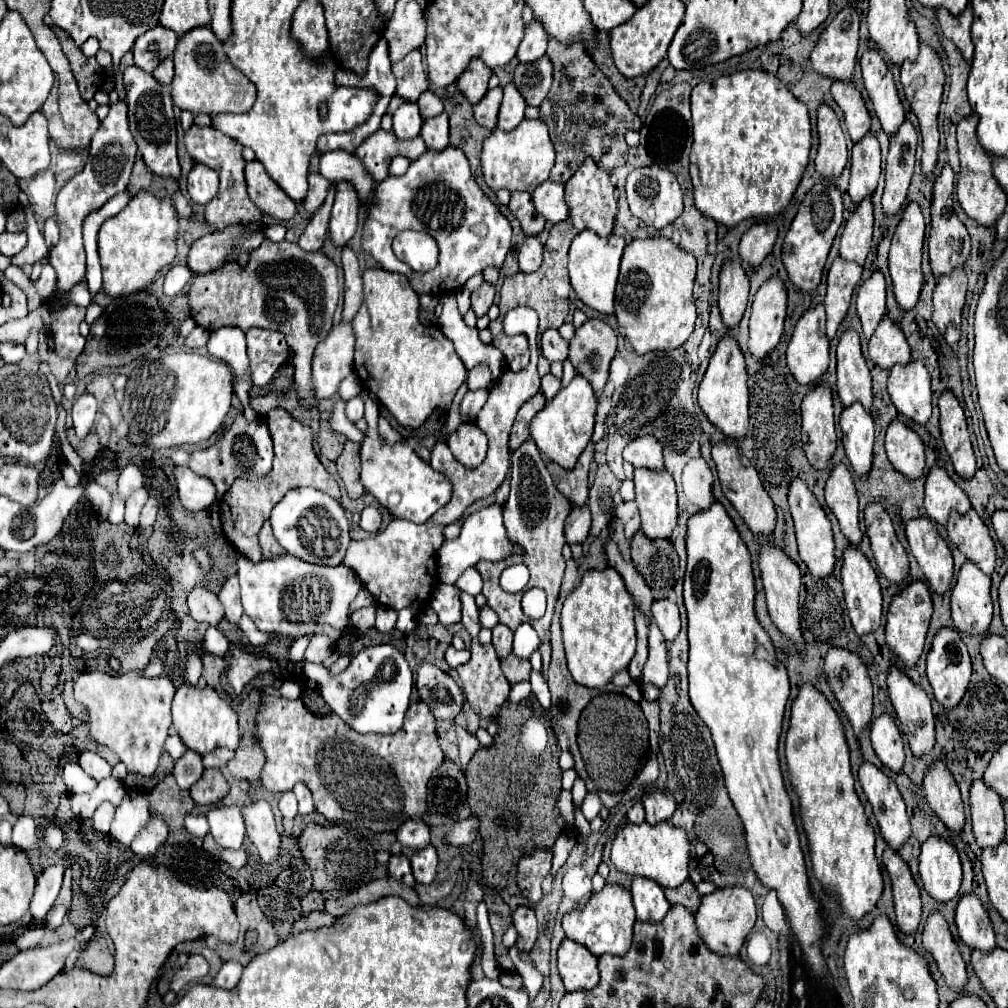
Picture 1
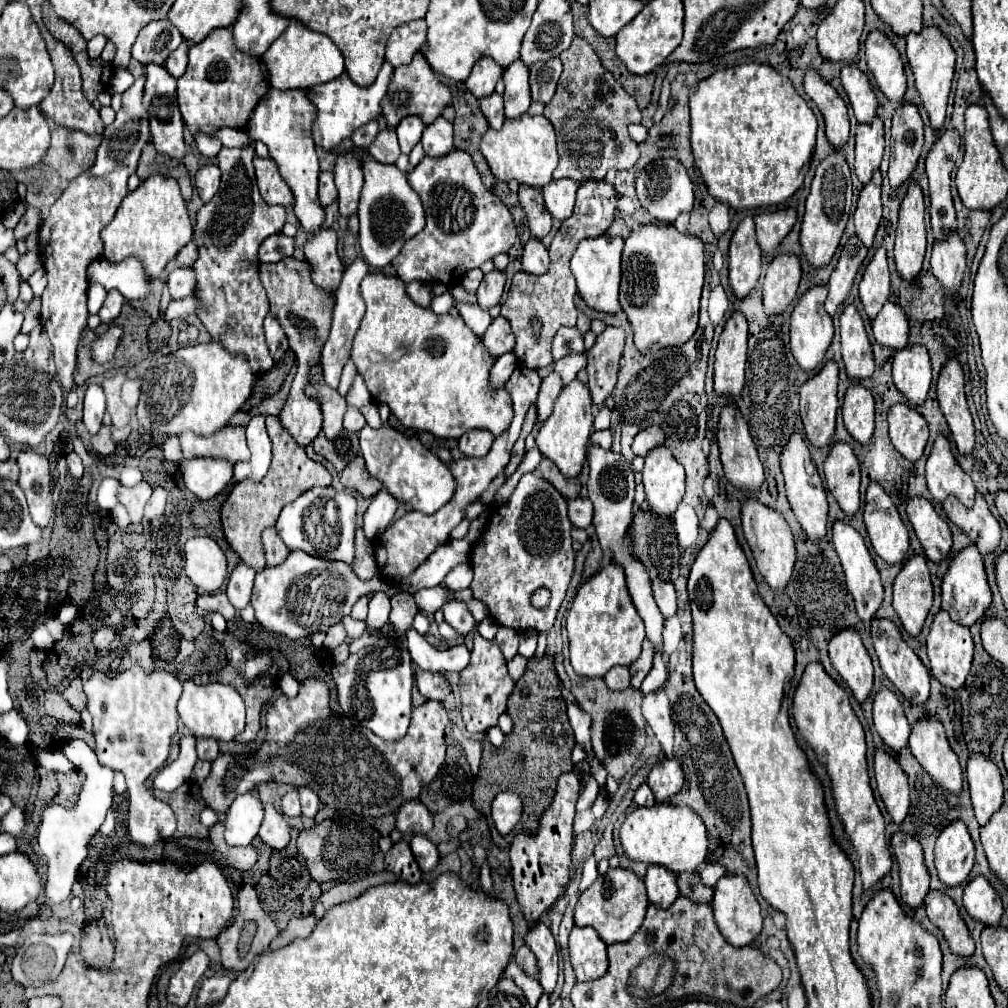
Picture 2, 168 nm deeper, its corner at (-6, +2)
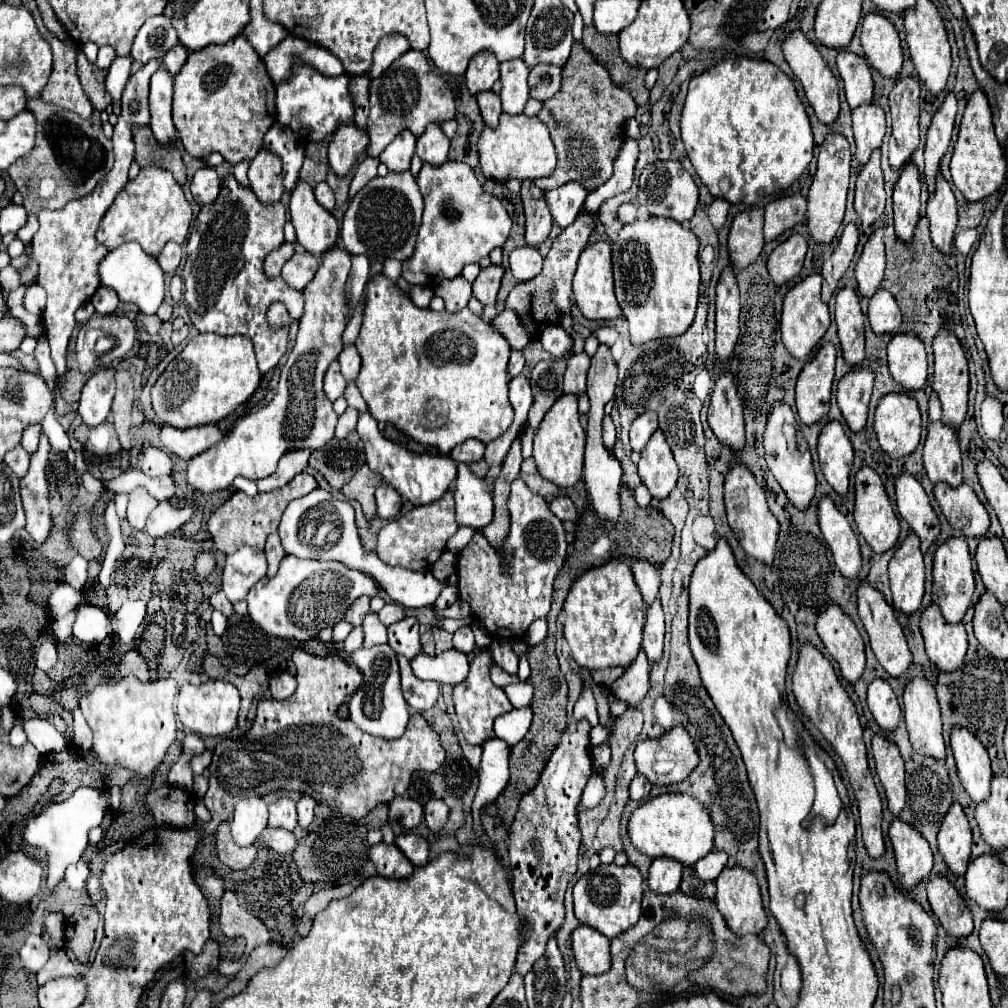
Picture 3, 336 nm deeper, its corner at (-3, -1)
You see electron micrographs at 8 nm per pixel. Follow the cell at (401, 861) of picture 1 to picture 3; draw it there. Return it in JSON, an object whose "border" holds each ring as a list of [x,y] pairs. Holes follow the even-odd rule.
{"border":[[[395,843],[375,845],[369,851],[369,859],[375,863],[379,875],[391,877],[391,879],[407,879],[413,875],[413,869],[415,869]]]}

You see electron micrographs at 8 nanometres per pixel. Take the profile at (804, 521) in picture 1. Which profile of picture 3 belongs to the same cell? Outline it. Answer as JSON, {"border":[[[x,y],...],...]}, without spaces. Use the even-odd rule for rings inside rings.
{"border":[[[785,403],[775,405],[769,413],[767,429],[765,429],[765,461],[771,473],[775,475],[775,479],[779,481],[781,489],[785,491],[787,499],[791,501],[791,505],[799,509],[801,513],[805,513],[815,497],[817,481],[815,481],[815,471],[811,465],[811,453],[809,453],[807,441],[803,439],[803,433],[799,431],[799,425],[795,421],[791,407]]]}

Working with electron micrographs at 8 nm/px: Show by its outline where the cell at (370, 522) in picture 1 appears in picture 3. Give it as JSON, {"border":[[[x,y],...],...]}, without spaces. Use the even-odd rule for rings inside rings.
{"border":[[[381,485],[375,493],[375,499],[377,499],[377,515],[381,519],[389,521],[397,517],[397,513],[401,511],[401,505],[403,505],[401,495],[395,489],[391,489],[391,485]]]}

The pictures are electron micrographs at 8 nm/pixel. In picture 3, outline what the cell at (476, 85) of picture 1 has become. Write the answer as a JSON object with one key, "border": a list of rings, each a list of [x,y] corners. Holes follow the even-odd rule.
{"border":[[[479,53],[469,61],[469,69],[465,73],[467,89],[477,95],[483,91],[489,91],[493,83],[499,79],[499,63],[493,53]]]}

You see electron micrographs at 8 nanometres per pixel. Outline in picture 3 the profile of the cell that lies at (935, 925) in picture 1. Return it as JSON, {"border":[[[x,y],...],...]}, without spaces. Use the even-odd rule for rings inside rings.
{"border":[[[945,877],[929,879],[927,899],[935,917],[951,937],[965,939],[973,931],[973,917],[969,907]]]}

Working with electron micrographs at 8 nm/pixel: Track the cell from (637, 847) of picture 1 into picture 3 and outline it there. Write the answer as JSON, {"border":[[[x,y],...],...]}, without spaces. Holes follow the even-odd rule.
{"border":[[[663,793],[631,813],[627,821],[627,835],[633,847],[651,859],[671,857],[685,867],[693,867],[711,851],[713,823],[711,817],[707,817],[707,809],[703,809],[703,805],[699,805],[699,801],[695,801],[691,795]]]}

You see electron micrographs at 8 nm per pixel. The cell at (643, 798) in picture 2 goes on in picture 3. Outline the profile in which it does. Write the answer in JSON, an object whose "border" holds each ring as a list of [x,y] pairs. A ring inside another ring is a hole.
{"border":[[[637,775],[637,777],[633,779],[633,783],[631,783],[631,789],[629,789],[633,801],[645,799],[645,797],[649,795],[649,791],[651,791],[651,783],[649,783],[643,775]]]}

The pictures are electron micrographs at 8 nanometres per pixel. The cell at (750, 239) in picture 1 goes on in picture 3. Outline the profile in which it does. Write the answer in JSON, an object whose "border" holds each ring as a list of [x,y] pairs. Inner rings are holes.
{"border":[[[791,195],[783,199],[775,199],[765,207],[765,243],[777,239],[787,229],[795,227],[805,219],[807,201],[801,195]]]}

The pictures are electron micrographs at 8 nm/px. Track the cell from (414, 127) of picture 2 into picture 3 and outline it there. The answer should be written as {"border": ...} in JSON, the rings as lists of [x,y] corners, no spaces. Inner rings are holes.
{"border":[[[405,129],[379,155],[379,159],[389,167],[389,171],[405,171],[405,169],[409,169],[413,153],[415,153],[415,135]]]}

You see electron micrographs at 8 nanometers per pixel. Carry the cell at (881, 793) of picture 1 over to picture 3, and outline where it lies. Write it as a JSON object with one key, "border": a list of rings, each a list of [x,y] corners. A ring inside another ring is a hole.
{"border":[[[873,737],[873,757],[875,757],[877,777],[887,795],[889,811],[893,815],[899,815],[905,805],[905,799],[907,799],[907,793],[903,787],[905,767],[903,767],[901,753],[899,753],[897,745],[893,745],[881,737]]]}

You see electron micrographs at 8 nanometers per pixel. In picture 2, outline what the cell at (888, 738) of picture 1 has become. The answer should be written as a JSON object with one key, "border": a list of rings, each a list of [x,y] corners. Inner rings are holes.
{"border":[[[884,688],[874,696],[872,714],[874,714],[874,726],[890,750],[898,752],[904,746],[908,746],[910,726],[906,722],[902,704],[892,690]]]}

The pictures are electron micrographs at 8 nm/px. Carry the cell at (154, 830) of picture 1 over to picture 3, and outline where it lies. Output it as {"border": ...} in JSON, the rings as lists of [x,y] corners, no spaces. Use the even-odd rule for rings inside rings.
{"border":[[[129,675],[115,685],[97,685],[83,695],[81,711],[93,729],[95,757],[105,765],[117,761],[121,767],[133,771],[139,781],[149,779],[153,769],[163,761],[169,745],[175,741],[177,693],[179,685],[171,677],[141,683],[135,675]]]}

